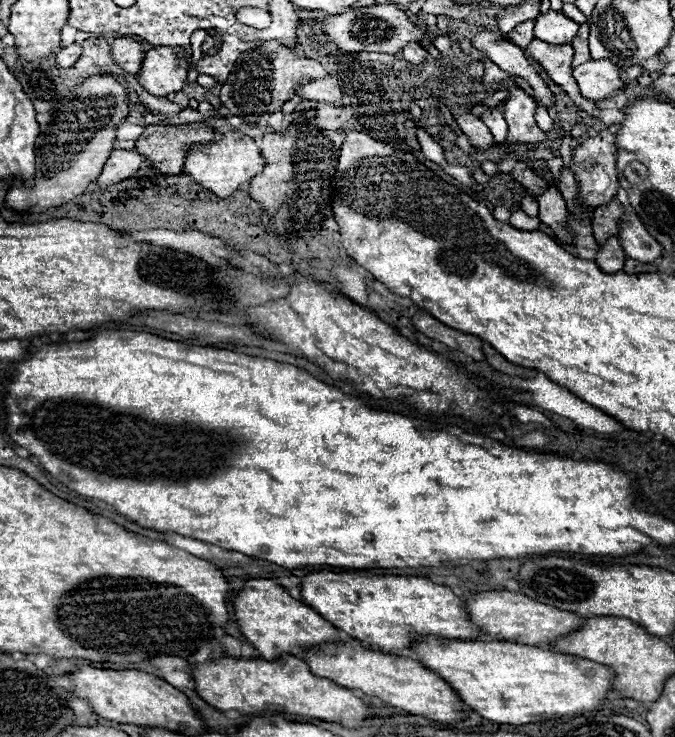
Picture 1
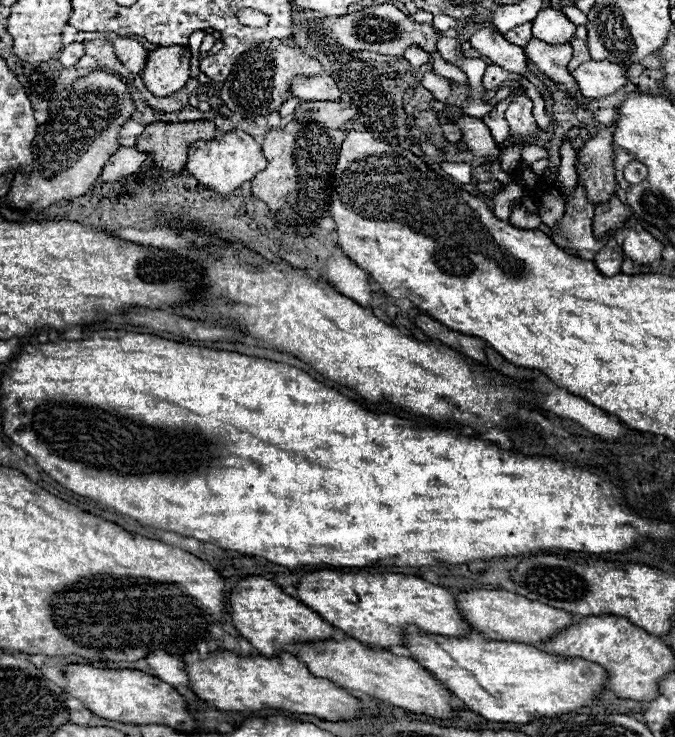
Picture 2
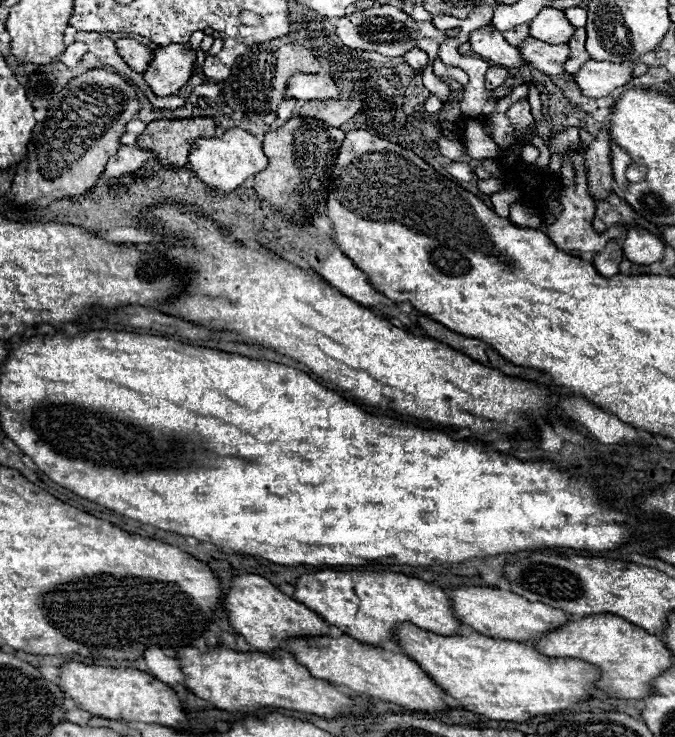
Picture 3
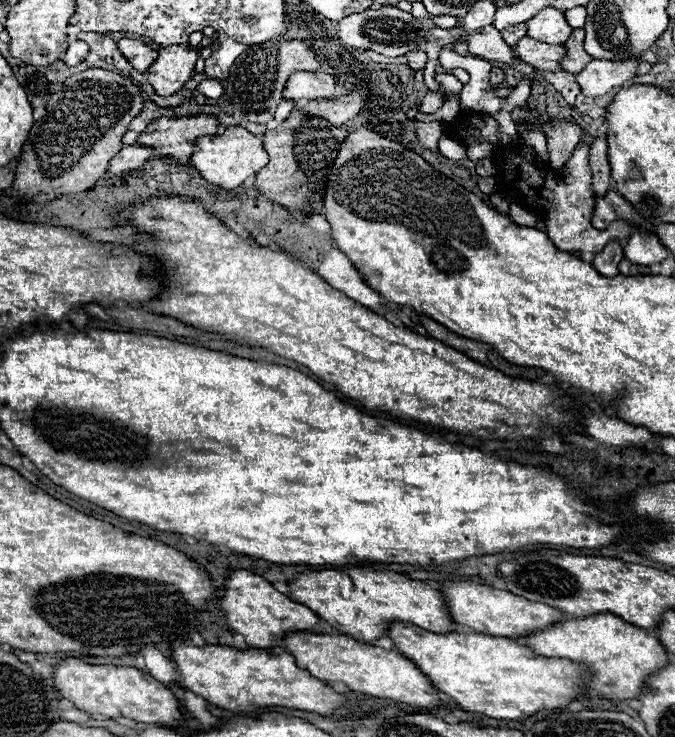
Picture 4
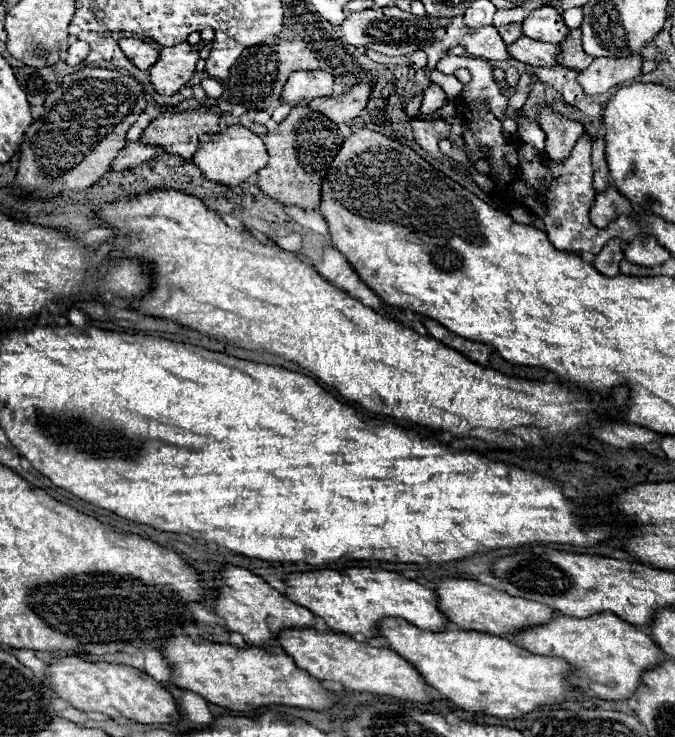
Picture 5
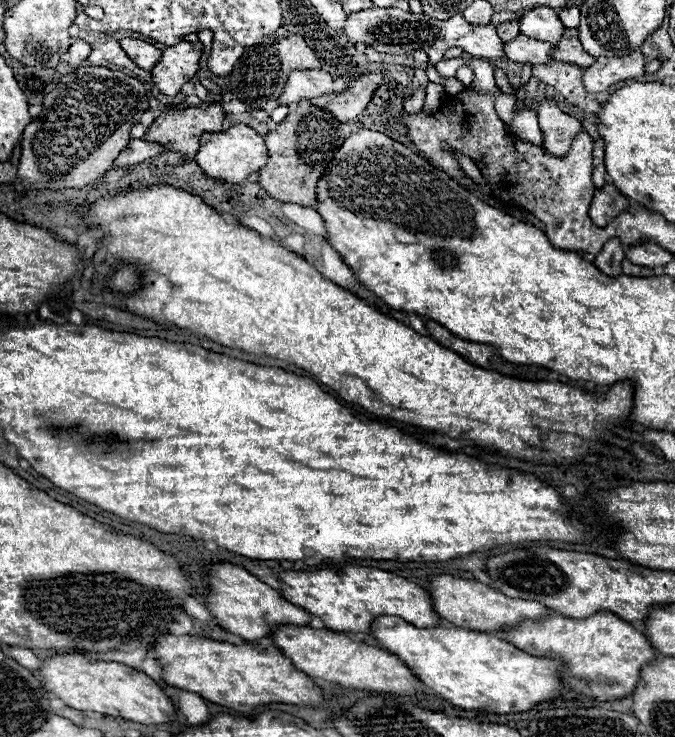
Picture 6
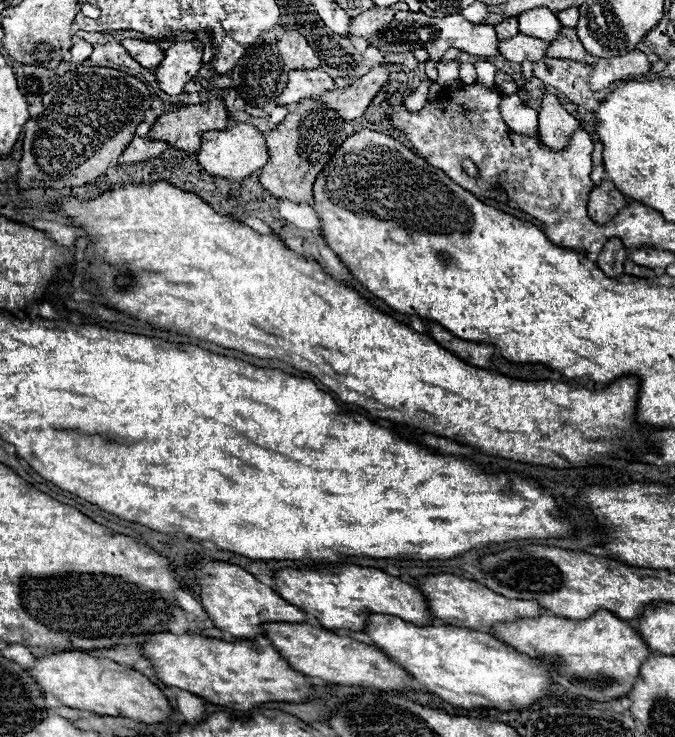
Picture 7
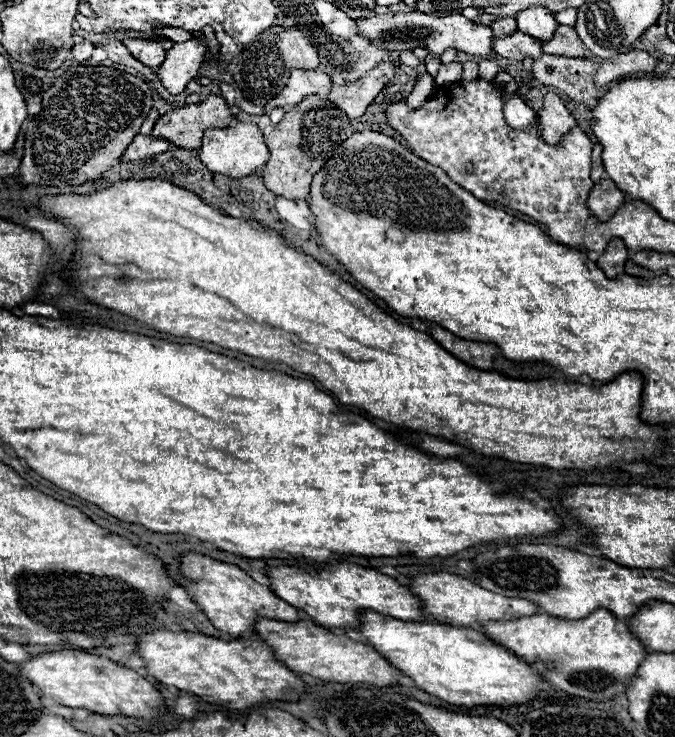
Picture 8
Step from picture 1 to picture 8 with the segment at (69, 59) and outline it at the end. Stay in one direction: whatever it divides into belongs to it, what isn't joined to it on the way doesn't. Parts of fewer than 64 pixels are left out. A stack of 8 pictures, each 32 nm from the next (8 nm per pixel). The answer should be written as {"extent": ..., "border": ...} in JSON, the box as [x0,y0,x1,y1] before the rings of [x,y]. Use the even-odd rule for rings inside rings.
{"extent":[72,42,94,62],"border":[[[82,42],[82,44],[76,44],[74,48],[72,48],[72,54],[74,54],[74,60],[78,60],[78,62],[82,62],[82,60],[88,60],[90,56],[92,56],[92,50],[94,50],[94,44],[92,42]]]}

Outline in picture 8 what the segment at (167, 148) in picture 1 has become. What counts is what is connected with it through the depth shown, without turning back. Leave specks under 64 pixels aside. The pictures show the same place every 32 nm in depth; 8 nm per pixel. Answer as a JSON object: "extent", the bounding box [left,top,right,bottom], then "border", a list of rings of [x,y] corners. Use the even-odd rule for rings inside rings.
{"extent":[152,94,232,148],"border":[[[210,94],[198,104],[186,104],[184,108],[162,114],[152,136],[164,136],[166,140],[180,144],[180,148],[200,148],[204,130],[224,128],[230,126],[230,122],[232,114],[226,100]]]}

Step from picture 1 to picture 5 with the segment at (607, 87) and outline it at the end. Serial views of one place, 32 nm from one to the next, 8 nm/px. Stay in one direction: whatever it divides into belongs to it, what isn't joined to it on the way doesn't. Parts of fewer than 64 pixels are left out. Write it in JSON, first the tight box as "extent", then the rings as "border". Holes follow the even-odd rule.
{"extent":[580,54,642,94],"border":[[[632,54],[628,58],[596,58],[580,76],[586,94],[602,94],[616,84],[624,84],[642,74],[642,56]]]}

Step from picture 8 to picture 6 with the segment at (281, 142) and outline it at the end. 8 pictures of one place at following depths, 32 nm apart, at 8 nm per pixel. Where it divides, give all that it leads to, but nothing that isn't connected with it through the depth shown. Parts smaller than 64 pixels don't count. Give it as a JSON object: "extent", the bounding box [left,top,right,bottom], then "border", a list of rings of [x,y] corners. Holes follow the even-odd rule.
{"extent":[260,100,346,206],"border":[[[300,100],[296,108],[278,124],[276,130],[266,134],[270,160],[260,170],[260,186],[280,202],[294,202],[302,206],[316,206],[316,182],[324,166],[334,158],[334,152],[346,140],[344,124],[330,112],[316,108],[310,100]]]}

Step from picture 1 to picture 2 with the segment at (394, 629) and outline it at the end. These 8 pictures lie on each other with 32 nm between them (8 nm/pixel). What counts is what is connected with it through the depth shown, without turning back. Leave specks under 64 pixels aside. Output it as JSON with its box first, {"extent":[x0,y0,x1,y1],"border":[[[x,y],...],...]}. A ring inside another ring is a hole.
{"extent":[296,570,472,646],"border":[[[320,570],[304,574],[296,588],[302,604],[368,646],[402,646],[402,630],[406,624],[414,624],[424,632],[440,636],[466,636],[472,630],[464,624],[456,610],[456,600],[446,588],[434,586],[416,576]]]}

